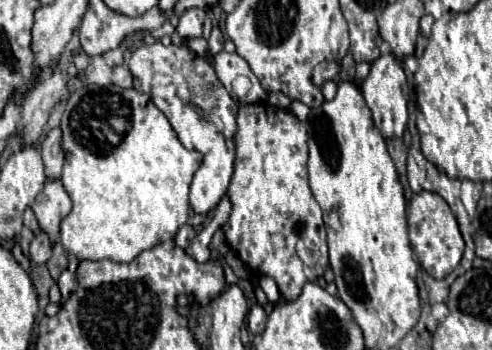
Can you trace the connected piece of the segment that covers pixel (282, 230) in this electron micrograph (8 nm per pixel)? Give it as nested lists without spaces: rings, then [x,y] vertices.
[[[266,103],[240,105],[236,121],[238,121],[236,161],[234,161],[234,175],[228,187],[232,213],[226,225],[222,227],[222,231],[224,231],[226,243],[234,249],[234,253],[254,273],[272,277],[280,289],[282,299],[292,301],[292,299],[298,299],[304,283],[316,281],[330,267],[322,209],[308,187],[306,123],[298,121],[298,117],[290,113],[288,109],[280,109]]]

